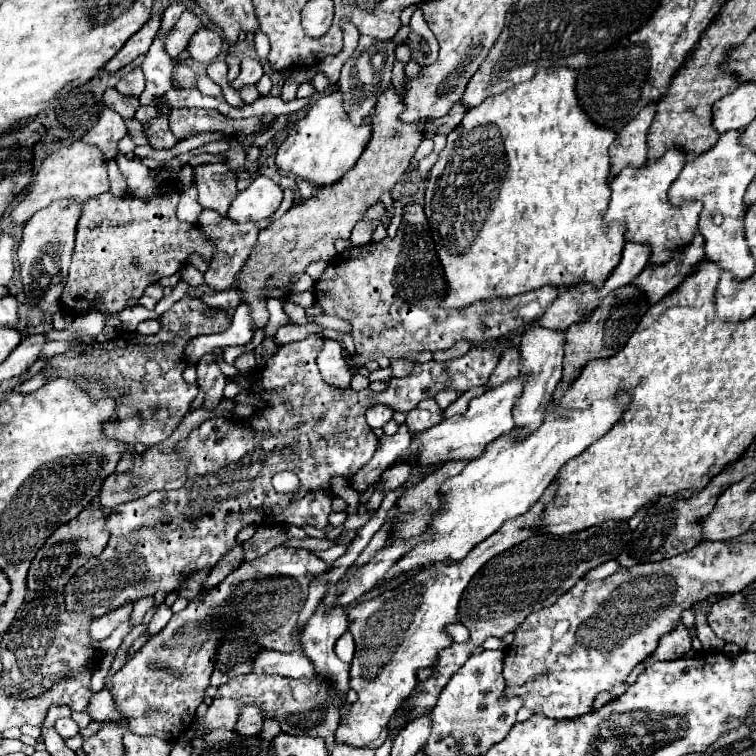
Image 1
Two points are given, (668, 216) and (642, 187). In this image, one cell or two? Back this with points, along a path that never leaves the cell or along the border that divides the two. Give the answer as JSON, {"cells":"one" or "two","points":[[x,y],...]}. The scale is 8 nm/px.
{"cells":"one","points":[[652,205]]}

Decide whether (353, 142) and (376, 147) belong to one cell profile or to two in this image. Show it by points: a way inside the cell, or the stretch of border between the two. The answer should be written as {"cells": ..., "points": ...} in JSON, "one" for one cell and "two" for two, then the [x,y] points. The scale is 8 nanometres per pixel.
{"cells":"two","points":[[317,189],[335,185],[335,182],[341,180],[355,166],[363,153],[364,147],[367,145],[368,139],[371,137],[370,119]]}

